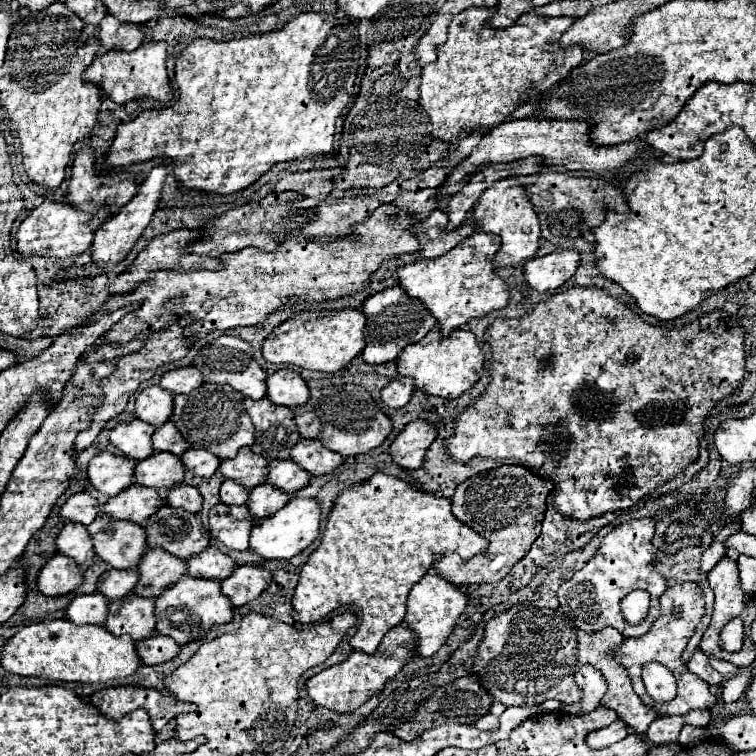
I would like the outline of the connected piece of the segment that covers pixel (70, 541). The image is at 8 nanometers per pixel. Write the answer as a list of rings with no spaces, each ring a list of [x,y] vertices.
[[[68,522],[60,536],[56,538],[56,546],[62,554],[70,556],[76,560],[76,564],[80,568],[90,568],[96,562],[96,554],[94,554],[94,546],[92,546],[92,538],[88,534],[88,530],[80,524]]]

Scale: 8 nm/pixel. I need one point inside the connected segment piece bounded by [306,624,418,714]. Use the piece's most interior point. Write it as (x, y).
(343, 688)

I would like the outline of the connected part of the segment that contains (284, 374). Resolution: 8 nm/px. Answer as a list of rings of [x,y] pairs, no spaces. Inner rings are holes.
[[[278,370],[268,376],[268,398],[274,404],[296,408],[308,402],[310,390],[306,382],[292,370]]]

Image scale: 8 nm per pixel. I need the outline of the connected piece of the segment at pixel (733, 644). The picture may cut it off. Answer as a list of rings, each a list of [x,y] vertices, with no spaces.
[[[734,618],[722,628],[718,646],[726,652],[740,652],[744,646],[744,626],[740,618]]]

